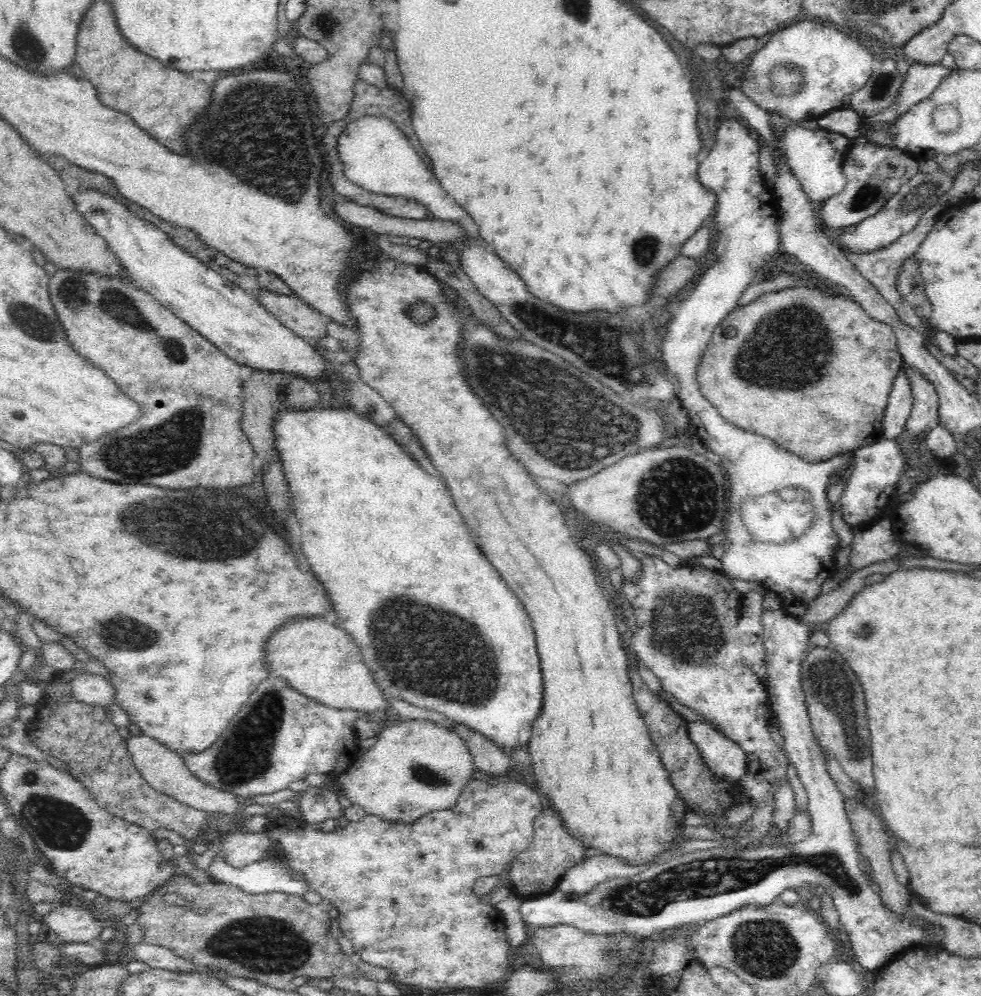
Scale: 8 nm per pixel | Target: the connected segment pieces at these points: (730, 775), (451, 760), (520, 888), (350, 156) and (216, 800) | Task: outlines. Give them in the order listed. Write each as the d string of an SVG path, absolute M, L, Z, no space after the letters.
M704 721L688 722L687 729L711 774L732 782L745 775L748 766L746 753L736 743Z
M421 717L398 719L392 720L385 728L379 728L375 740L365 745L365 753L360 752L357 762L341 773L337 790L352 804L360 805L368 815L410 824L429 812L452 808L464 793L464 786L474 779L474 771L474 761L468 751L468 745L456 731Z
M550 808L540 811L540 816L534 820L534 842L511 861L509 870L511 891L522 900L540 898L557 889L560 877L569 868L582 861L586 846L580 839L576 839L570 831L564 828L563 820Z
M364 116L354 120L340 136L338 150L344 164L344 174L350 182L375 194L390 195L395 199L414 199L424 205L435 219L470 225L466 212L444 192L404 134L400 134L400 130L385 116Z
M141 734L133 736L126 740L128 753L132 755L132 762L144 780L159 793L171 796L182 804L187 804L193 809L204 811L205 813L219 813L224 815L232 815L242 813L244 806L241 805L239 797L233 792L221 791L210 784L204 783L192 774L184 762L180 753L170 749L170 747L160 743L160 741Z

